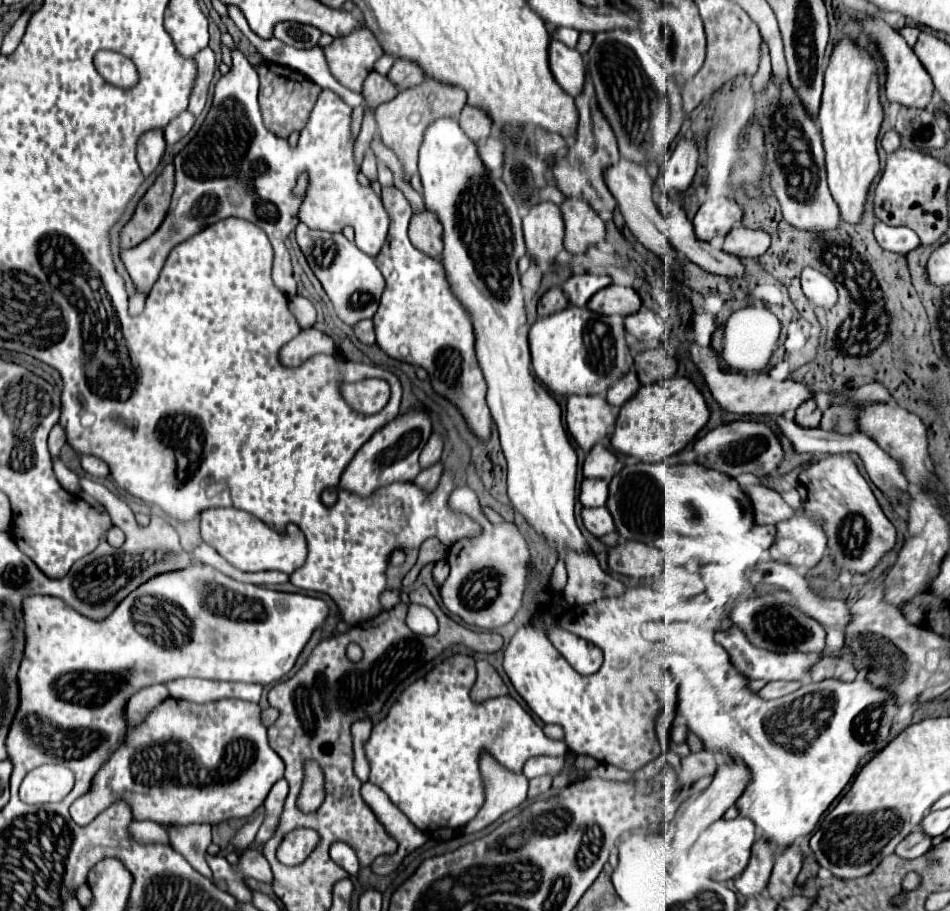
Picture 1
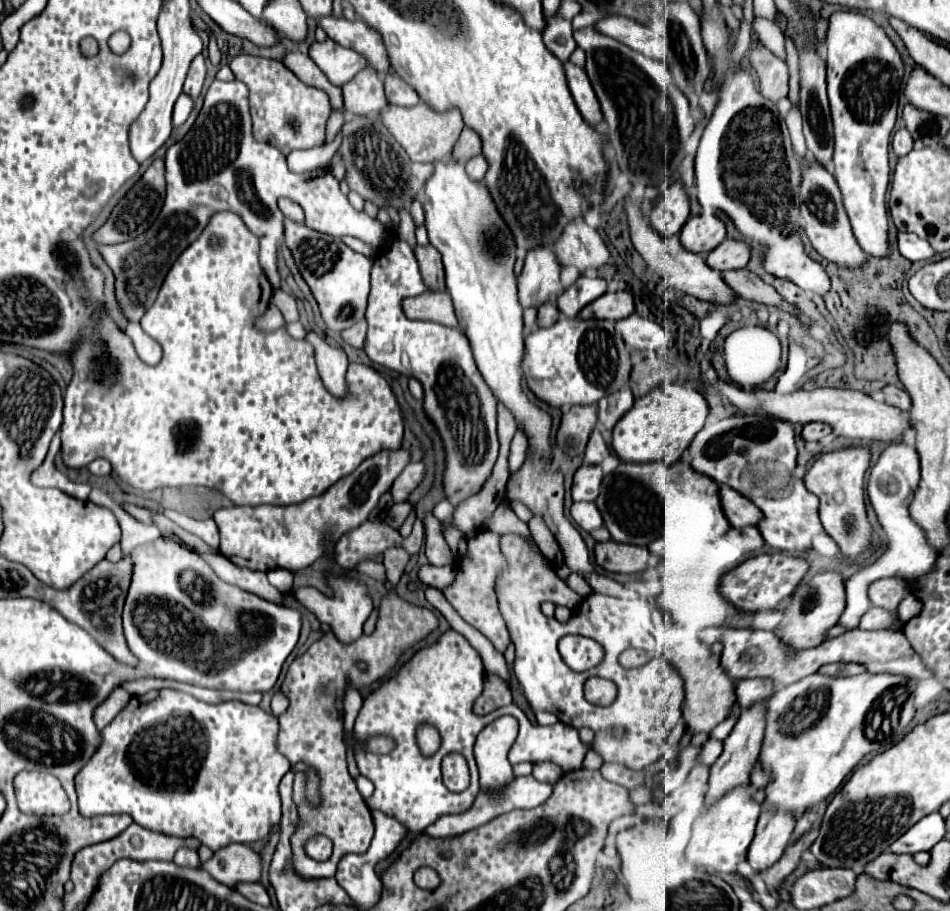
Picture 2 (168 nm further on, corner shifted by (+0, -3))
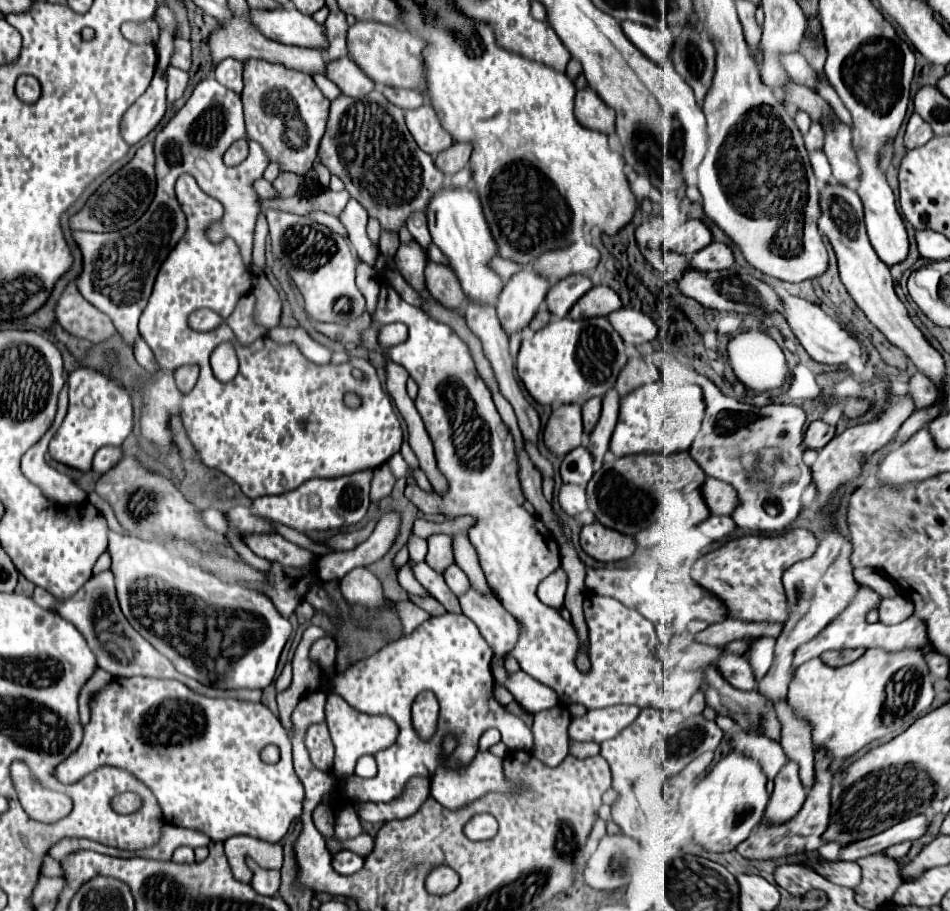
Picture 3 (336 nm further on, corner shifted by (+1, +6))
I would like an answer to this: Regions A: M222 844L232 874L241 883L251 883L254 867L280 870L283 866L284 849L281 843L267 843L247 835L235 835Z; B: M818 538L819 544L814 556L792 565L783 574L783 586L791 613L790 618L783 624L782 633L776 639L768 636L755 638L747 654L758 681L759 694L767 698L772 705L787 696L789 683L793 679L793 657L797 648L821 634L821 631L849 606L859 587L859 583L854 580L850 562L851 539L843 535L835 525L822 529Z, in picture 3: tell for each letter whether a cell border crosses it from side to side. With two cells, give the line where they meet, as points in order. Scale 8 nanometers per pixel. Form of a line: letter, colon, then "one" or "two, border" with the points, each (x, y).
A: one
B: two, border (775, 639), (772, 662), (766, 673), (758, 681)

